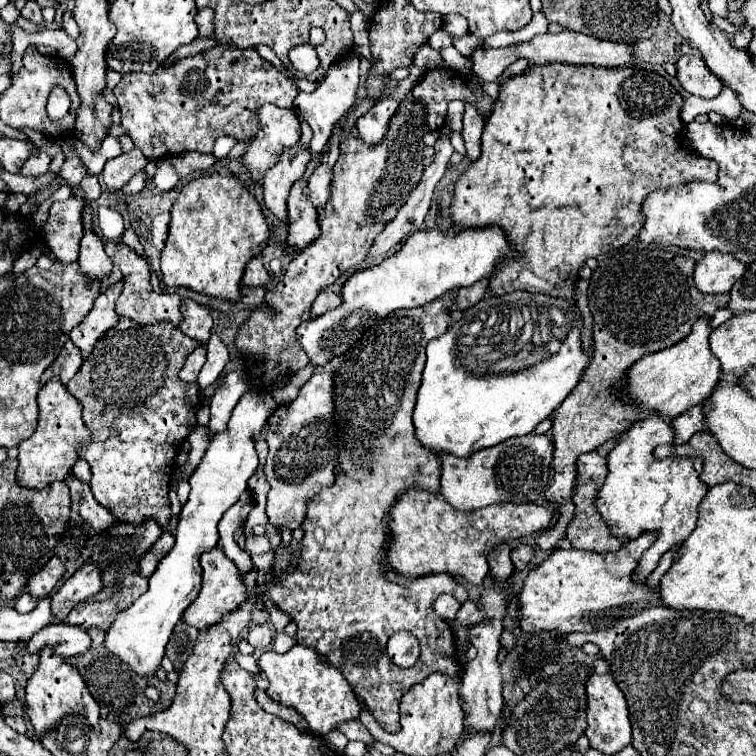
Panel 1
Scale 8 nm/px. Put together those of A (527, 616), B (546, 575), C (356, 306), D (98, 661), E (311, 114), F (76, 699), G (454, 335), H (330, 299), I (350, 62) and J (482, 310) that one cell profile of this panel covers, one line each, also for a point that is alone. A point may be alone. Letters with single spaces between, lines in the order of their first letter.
A B
C
D
E I
F
G J
H

